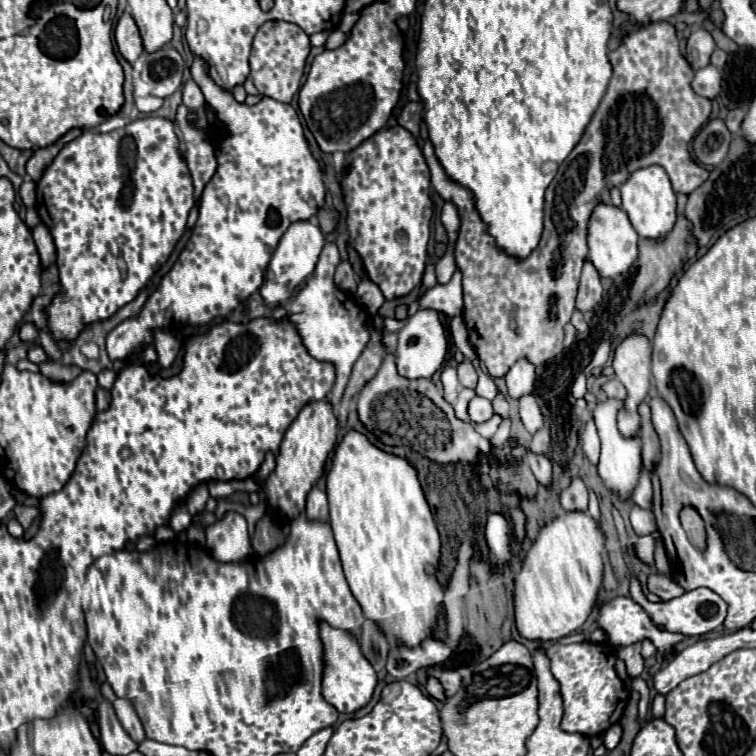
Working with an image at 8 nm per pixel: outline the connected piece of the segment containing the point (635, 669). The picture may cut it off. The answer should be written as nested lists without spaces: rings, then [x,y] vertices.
[[[629,644],[619,650],[619,656],[625,660],[627,666],[627,678],[625,684],[629,686],[631,680],[639,678],[643,672],[643,658],[641,658],[641,644]]]

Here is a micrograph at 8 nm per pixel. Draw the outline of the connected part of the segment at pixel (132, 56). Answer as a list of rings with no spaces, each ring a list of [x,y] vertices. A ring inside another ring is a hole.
[[[125,12],[117,26],[115,26],[115,42],[117,42],[117,48],[119,48],[119,54],[129,62],[133,64],[141,54],[143,54],[143,44],[141,44],[141,36],[137,32],[137,24],[135,20],[131,18],[129,12]]]

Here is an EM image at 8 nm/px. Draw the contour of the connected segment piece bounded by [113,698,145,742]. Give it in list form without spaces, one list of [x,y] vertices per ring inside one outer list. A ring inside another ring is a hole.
[[[117,698],[117,700],[113,702],[113,706],[115,706],[117,718],[119,718],[119,722],[123,724],[125,732],[127,732],[135,742],[143,742],[143,740],[145,740],[145,732],[143,732],[141,720],[139,720],[139,716],[135,714],[133,706],[131,706],[127,700],[121,700],[121,698]]]

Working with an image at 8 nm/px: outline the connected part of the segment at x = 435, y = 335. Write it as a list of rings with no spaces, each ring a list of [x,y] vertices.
[[[419,310],[407,320],[405,328],[399,332],[399,342],[395,352],[397,372],[409,380],[417,380],[417,378],[431,380],[433,374],[443,368],[445,356],[447,356],[447,336],[439,320],[439,314],[435,310]]]

